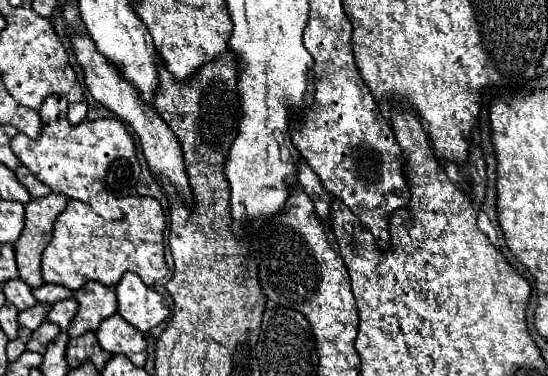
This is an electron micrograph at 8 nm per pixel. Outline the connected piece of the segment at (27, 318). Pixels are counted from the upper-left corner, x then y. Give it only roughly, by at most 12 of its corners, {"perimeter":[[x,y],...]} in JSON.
{"perimeter":[[46,305],[18,313],[18,323],[30,331],[38,329],[48,313]]}

